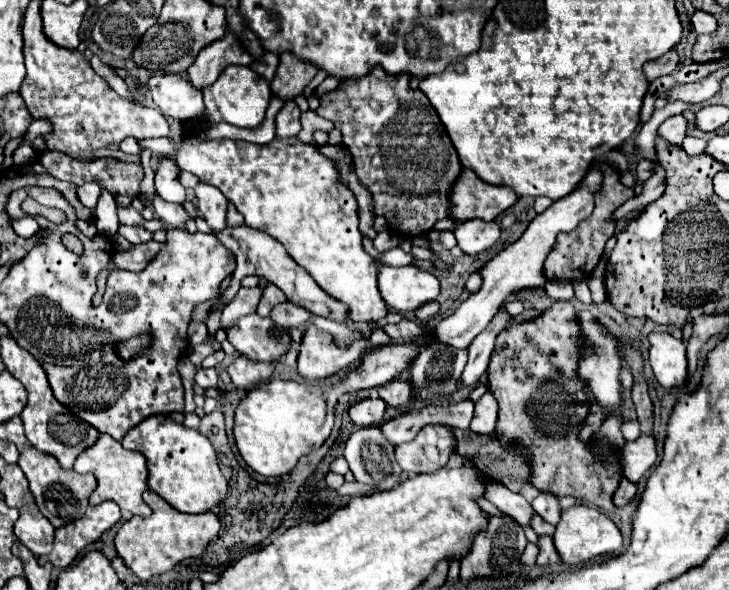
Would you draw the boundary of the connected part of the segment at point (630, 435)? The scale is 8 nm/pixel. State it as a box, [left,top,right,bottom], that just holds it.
[621,419,640,442]

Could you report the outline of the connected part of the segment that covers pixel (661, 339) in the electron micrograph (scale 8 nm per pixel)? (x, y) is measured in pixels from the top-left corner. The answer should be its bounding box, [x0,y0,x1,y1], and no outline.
[650,332,686,388]

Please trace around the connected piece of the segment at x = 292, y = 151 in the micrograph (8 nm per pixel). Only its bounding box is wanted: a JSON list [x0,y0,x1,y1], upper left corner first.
[176,118,388,322]

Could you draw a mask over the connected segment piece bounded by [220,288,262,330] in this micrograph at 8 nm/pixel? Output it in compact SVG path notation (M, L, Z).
M240 288L238 294L234 296L234 300L230 304L226 304L226 308L222 310L222 318L220 318L222 328L228 330L240 316L256 312L260 296L262 296L262 292L258 288Z

